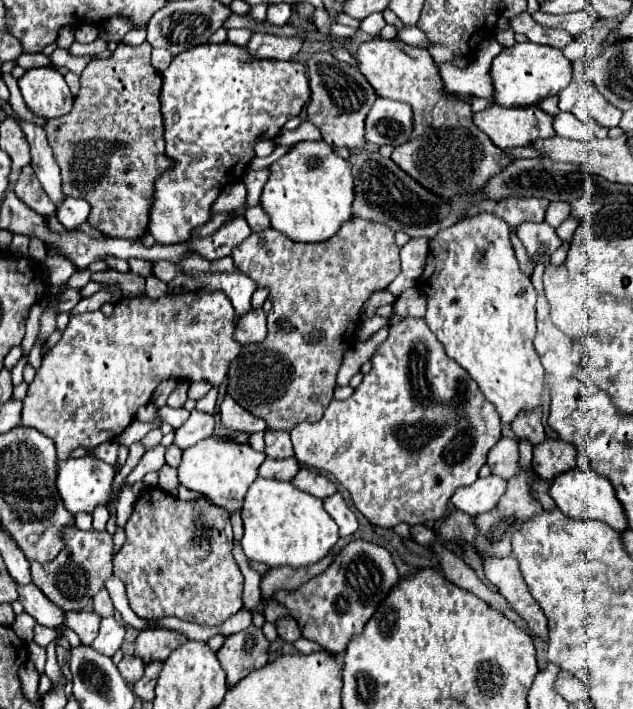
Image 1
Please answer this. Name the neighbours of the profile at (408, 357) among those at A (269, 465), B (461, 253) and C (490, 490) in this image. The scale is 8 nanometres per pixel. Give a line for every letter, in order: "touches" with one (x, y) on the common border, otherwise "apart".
A: touches (297, 460)
B: touches (463, 369)
C: touches (460, 487)

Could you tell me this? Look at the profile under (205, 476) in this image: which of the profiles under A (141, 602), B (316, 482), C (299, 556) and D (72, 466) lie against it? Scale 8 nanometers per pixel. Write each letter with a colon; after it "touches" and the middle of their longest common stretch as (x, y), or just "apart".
A: touches (216, 505)
B: apart
C: touches (247, 492)
D: apart

